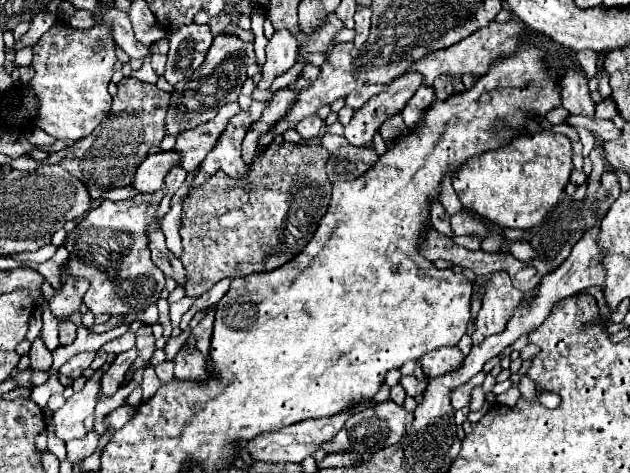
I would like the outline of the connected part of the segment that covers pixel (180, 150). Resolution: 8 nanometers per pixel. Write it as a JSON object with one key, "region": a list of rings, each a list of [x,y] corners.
{"region":[[[238,102],[226,104],[226,106],[218,108],[218,114],[210,122],[204,122],[200,126],[196,126],[194,130],[182,132],[176,138],[174,150],[176,150],[176,154],[182,156],[180,166],[186,172],[192,172],[206,158],[208,150],[212,150],[212,146],[218,142],[220,134],[226,130],[232,116],[236,116],[238,112],[240,112]]]}

